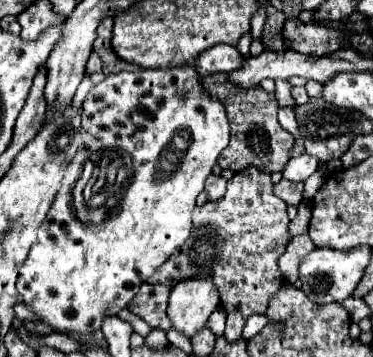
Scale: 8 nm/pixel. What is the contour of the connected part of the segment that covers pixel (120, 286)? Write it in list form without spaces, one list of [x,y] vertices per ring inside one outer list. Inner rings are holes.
[[[195,64],[107,74],[101,84],[89,90],[83,102],[81,146],[65,170],[59,194],[45,222],[39,226],[37,244],[31,246],[27,262],[19,272],[17,290],[27,308],[41,316],[53,330],[69,330],[79,336],[99,330],[105,316],[115,316],[119,310],[127,308],[139,286],[189,238],[195,198],[203,192],[203,184],[227,142],[229,122],[225,106],[219,98],[207,94]],[[97,156],[109,158],[113,168],[123,168],[131,180],[121,200],[107,210],[103,222],[85,224],[75,216],[71,192],[83,172],[83,164]]]

